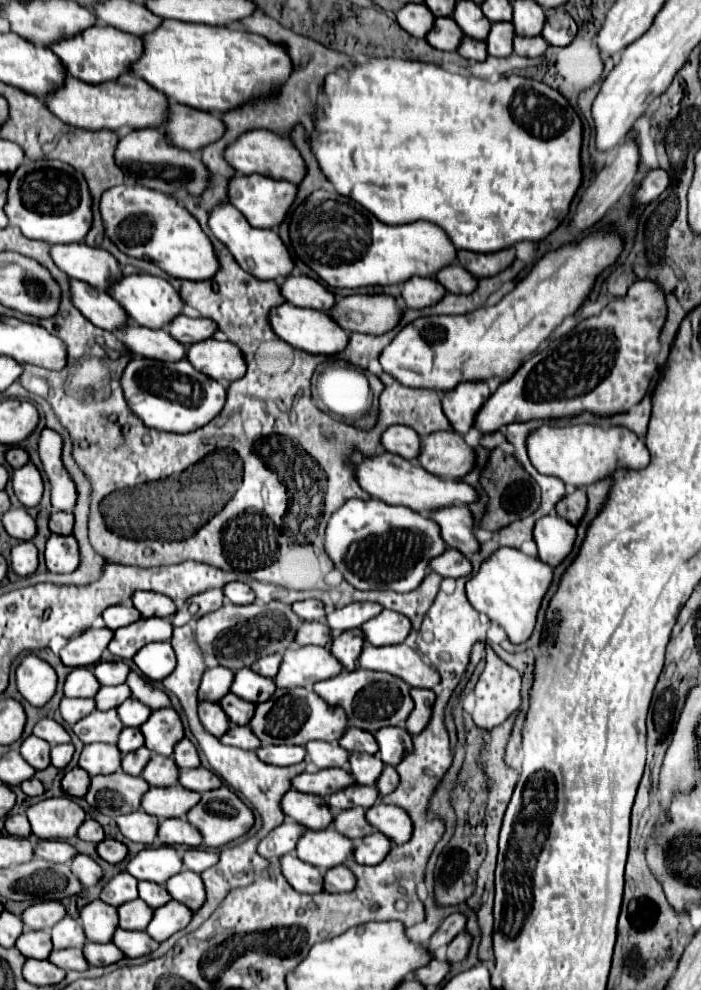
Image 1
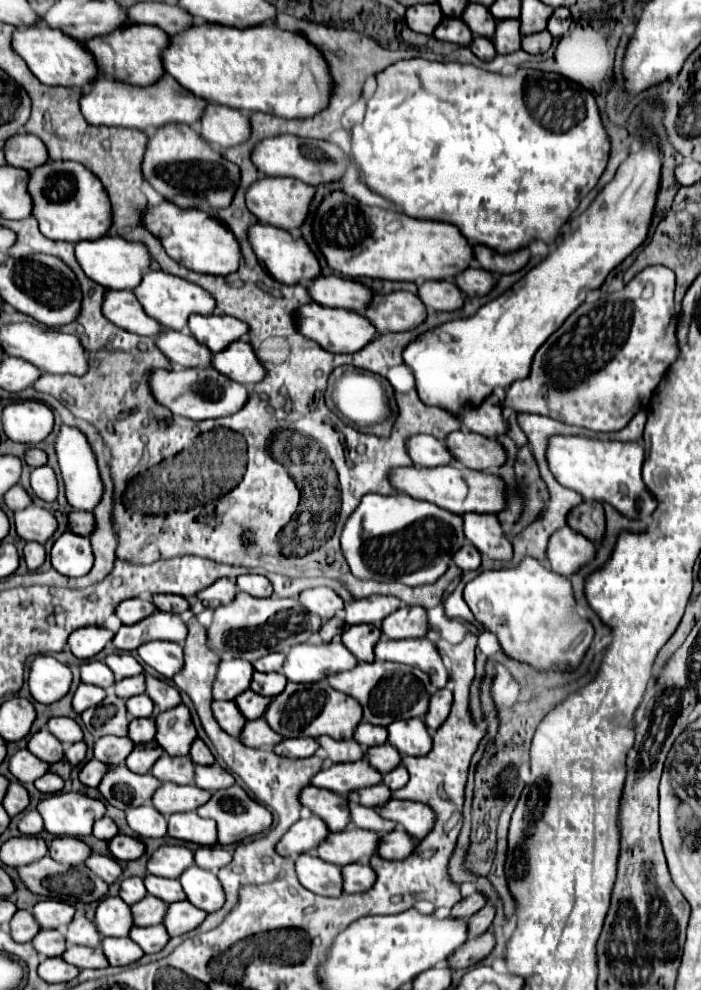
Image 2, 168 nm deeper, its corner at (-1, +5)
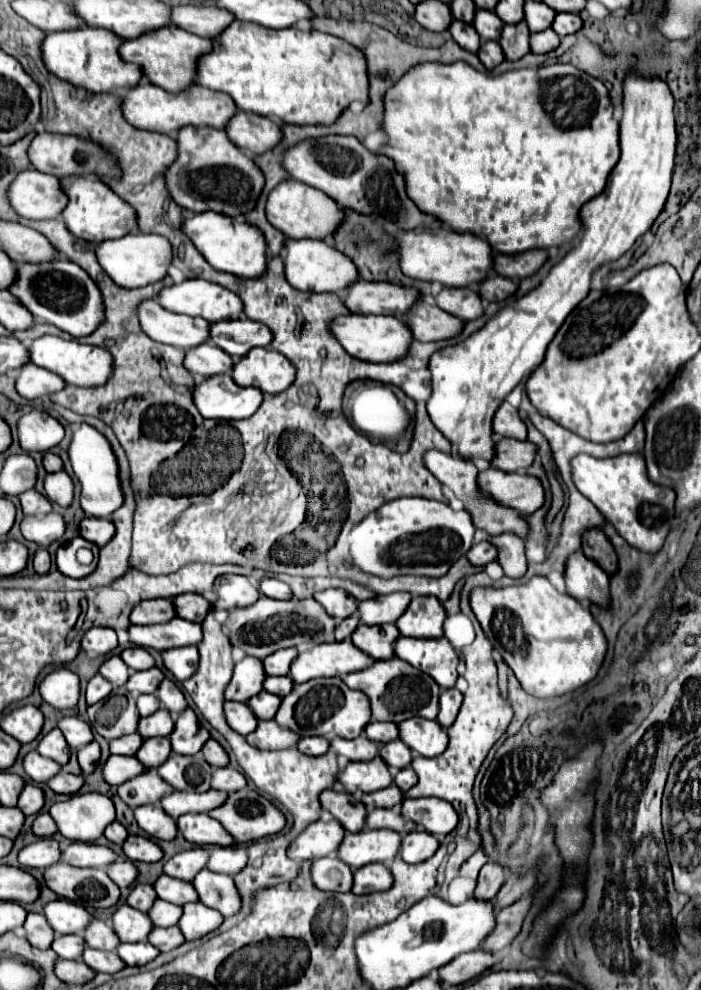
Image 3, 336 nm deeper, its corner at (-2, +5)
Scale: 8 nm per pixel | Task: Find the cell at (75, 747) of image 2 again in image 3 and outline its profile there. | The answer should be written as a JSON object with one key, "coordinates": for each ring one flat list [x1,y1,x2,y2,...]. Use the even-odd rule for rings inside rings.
{"coordinates":[[96,741,84,745,78,751,78,763,80,763,80,767,82,767,84,773,92,773,98,761,100,761,100,745]]}

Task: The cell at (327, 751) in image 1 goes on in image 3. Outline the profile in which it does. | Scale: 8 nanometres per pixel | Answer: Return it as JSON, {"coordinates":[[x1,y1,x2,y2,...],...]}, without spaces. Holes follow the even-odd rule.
{"coordinates":[[364,733,356,739,356,741,348,741,348,739,340,739,334,737,330,741,330,747,338,753,338,755,346,755,350,761,370,761,378,755,380,747,378,743,372,743]]}

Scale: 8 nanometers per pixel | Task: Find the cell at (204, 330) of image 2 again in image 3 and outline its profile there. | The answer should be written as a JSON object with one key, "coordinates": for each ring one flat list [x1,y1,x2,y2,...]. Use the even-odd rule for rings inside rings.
{"coordinates":[[250,319,220,321,212,323,210,341,236,361,244,357,252,347,270,347,272,331,264,323]]}

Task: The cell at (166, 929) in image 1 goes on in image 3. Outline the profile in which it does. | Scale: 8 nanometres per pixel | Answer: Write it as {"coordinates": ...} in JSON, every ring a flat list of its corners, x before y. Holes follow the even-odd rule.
{"coordinates":[[198,901,198,903,184,905,184,915,178,927,184,933,184,937,192,941,192,939,202,939,204,935,216,931,222,921,224,921,224,915,220,915,220,911,210,909]]}

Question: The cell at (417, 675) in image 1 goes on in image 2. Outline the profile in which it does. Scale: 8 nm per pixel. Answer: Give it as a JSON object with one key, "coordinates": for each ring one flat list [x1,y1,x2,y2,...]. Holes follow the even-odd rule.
{"coordinates":[[421,637,421,639,407,639,407,641,391,641,391,639,379,639,375,645,375,659,379,661,397,661,403,665,419,667,431,677,431,683,435,687,447,685,447,669,435,649,435,645]]}

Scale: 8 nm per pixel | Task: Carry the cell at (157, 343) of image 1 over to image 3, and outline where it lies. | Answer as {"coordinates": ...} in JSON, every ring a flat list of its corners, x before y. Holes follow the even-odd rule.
{"coordinates":[[210,343,186,351,186,359,184,359,186,369,192,375,200,375,200,377,220,375,220,373,228,375,232,371,232,363,234,359,226,351,220,351,220,347]]}

